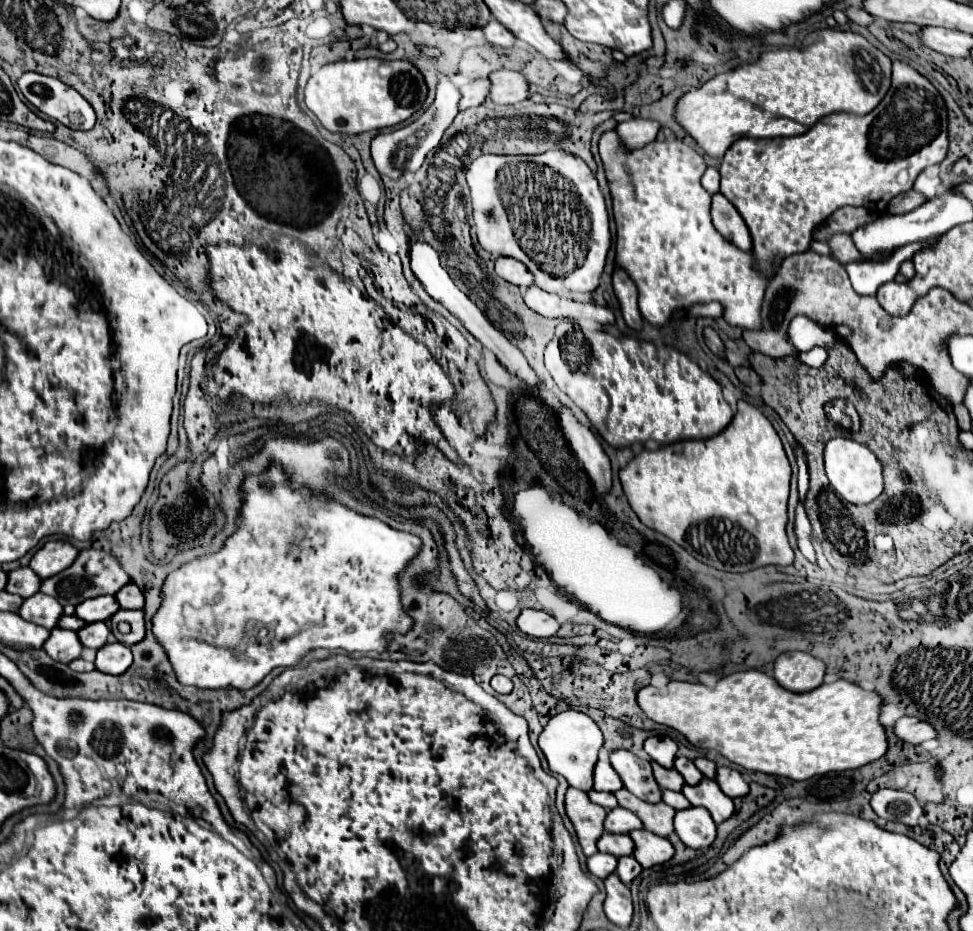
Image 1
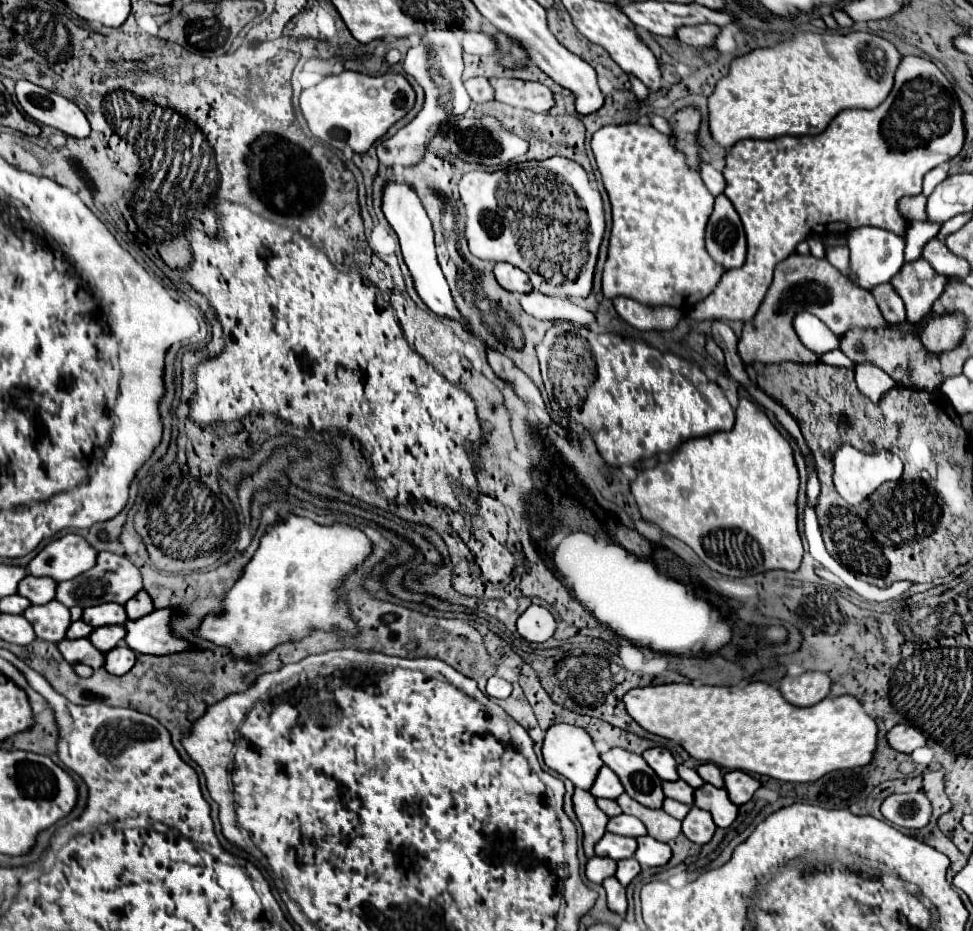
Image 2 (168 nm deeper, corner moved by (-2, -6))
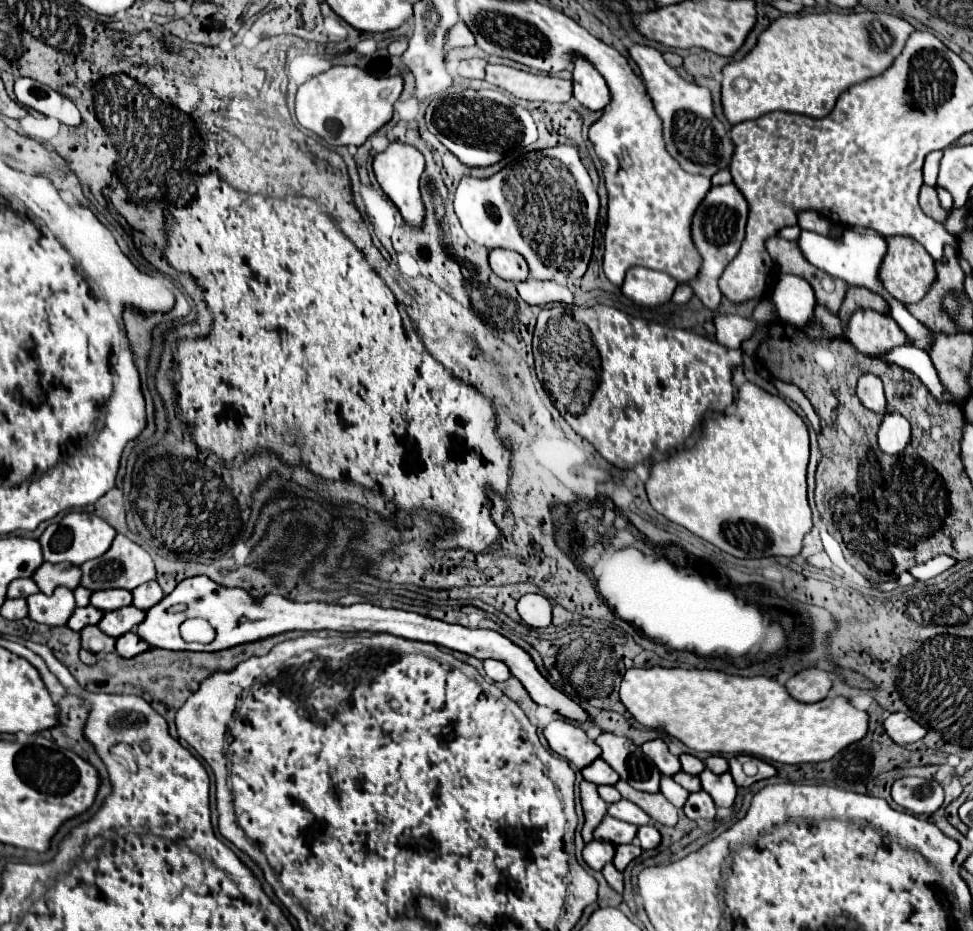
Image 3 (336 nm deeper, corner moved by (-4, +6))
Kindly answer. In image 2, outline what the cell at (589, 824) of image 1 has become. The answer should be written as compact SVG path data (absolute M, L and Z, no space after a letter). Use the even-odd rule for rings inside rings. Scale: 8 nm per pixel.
M575 788L575 794L573 794L573 810L577 814L577 820L579 820L581 828L583 828L585 856L593 858L595 856L593 848L601 840L601 836L605 834L605 826L607 826L609 816L599 810L591 792L579 790L579 788Z

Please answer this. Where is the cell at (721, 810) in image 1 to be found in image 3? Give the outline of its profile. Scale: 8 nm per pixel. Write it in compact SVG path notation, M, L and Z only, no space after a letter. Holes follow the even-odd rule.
M703 770L699 774L701 778L701 786L705 792L709 792L709 796L713 798L713 802L717 806L731 806L737 794L737 786L733 782L733 776L729 772L725 774L713 774L711 770Z

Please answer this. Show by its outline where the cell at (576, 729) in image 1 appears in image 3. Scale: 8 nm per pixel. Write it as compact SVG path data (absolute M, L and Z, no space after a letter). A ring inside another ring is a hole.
M557 718L547 724L543 734L549 742L549 748L571 764L575 764L579 770L589 766L601 754L601 748L587 738L585 730L565 718Z

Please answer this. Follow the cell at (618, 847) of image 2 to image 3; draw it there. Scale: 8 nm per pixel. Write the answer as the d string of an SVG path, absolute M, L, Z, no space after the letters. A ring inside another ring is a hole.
M605 816L603 822L595 828L595 840L603 840L603 842L609 842L613 846L633 842L635 834L637 834L637 828L633 824L621 822L613 816Z

